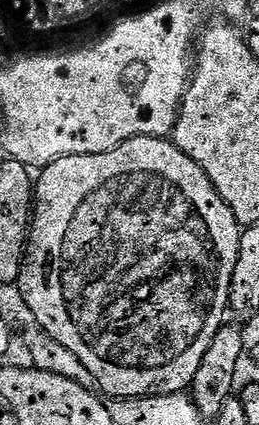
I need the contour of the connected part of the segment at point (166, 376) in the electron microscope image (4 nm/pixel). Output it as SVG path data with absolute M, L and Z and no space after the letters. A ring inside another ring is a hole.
M133 138L103 154L68 156L67 158L56 160L51 166L45 167L39 174L42 175L37 175L36 185L33 187L32 225L29 228L29 243L25 252L25 262L22 264L21 274L16 283L17 289L22 289L22 298L26 301L26 306L30 309L31 316L38 321L37 329L52 340L64 344L64 348L68 348L68 352L72 352L72 356L76 356L76 360L80 360L80 364L84 364L84 368L88 368L88 372L92 372L97 389L103 395L110 394L106 396L109 396L111 399L155 398L158 394L181 394L189 391L190 386L193 384L193 377L196 376L196 370L199 368L201 360L204 359L204 354L207 352L209 345L212 344L213 337L216 336L218 330L224 325L226 320L224 316L227 317L229 311L232 272L236 268L238 249L242 239L240 223L236 220L232 208L218 195L218 190L212 184L209 176L179 146L175 146L173 141L166 138Z

